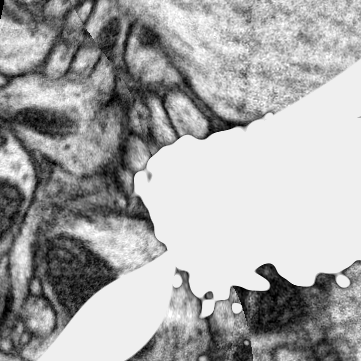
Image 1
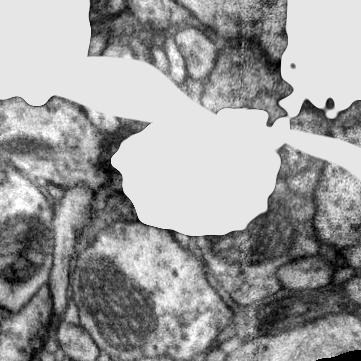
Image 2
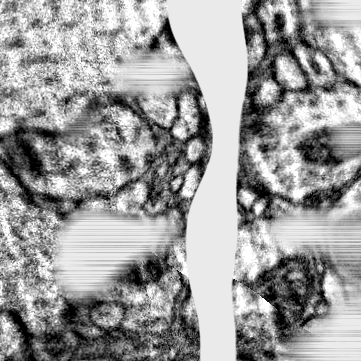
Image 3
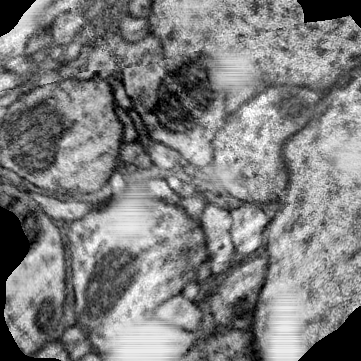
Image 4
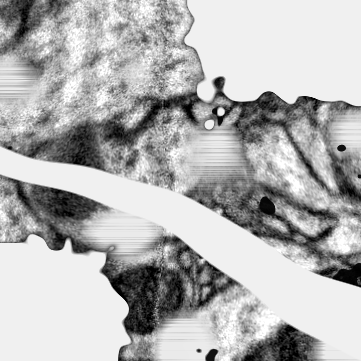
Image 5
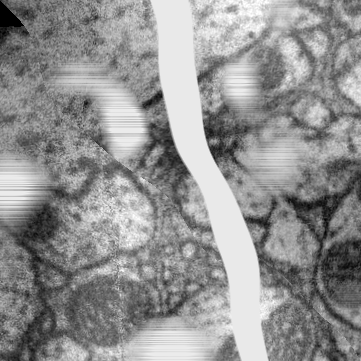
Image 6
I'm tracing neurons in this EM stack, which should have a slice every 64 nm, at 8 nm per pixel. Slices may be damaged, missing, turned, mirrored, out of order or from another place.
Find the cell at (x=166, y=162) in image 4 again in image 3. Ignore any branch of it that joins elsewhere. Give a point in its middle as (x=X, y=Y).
(x=154, y=206)

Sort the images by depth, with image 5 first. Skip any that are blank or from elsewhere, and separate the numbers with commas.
5, 6, 2, 1, 3, 4

